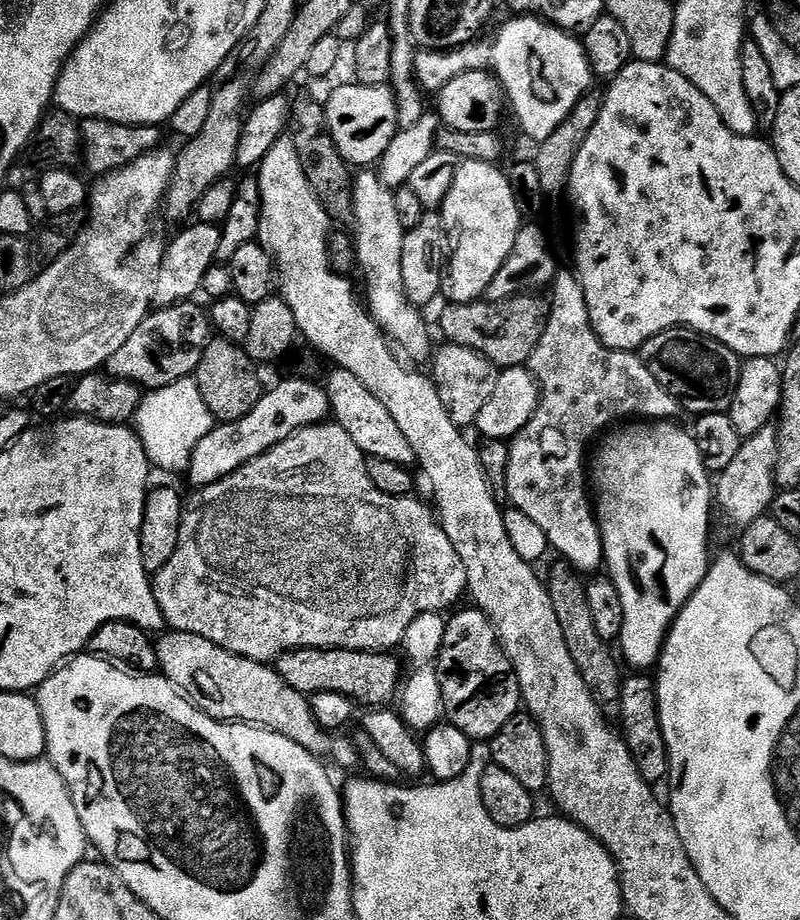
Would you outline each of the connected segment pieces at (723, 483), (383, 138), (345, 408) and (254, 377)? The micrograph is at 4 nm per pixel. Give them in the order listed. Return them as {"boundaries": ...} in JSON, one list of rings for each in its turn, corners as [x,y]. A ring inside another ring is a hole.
{"boundaries":[[[[769,426],[758,430],[758,434],[747,437],[741,443],[734,462],[719,473],[714,484],[714,504],[737,530],[743,530],[753,524],[759,516],[771,509],[772,500],[776,497],[776,467],[778,466],[778,446],[780,433],[775,427]]],[[[359,82],[344,84],[329,94],[324,104],[328,129],[349,165],[375,165],[386,154],[390,142],[394,142],[396,133],[401,131],[398,122],[396,94],[388,86],[366,86]]],[[[345,368],[332,370],[328,376],[328,384],[326,383],[326,391],[330,397],[331,407],[334,409],[335,423],[341,424],[346,434],[350,434],[354,442],[358,442],[365,456],[386,458],[386,462],[405,466],[416,464],[414,446],[406,440],[406,434],[402,434],[398,422],[394,422],[390,410],[386,410],[386,406],[382,406],[382,402],[366,388],[365,383],[359,378],[354,378],[350,370]]],[[[223,338],[209,340],[206,354],[202,354],[202,362],[196,368],[194,378],[210,406],[213,421],[233,424],[246,418],[246,414],[250,414],[250,410],[258,406],[260,397],[266,391],[266,384],[260,381],[256,371],[258,371],[256,361],[248,357],[248,353],[241,345],[232,344]]]]}

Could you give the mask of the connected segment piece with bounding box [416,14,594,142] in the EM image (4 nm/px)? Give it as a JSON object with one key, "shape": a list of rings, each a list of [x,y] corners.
{"shape":[[[520,14],[516,20],[508,20],[496,32],[493,40],[477,38],[470,44],[464,44],[461,48],[449,48],[442,52],[424,50],[416,58],[416,79],[420,81],[420,87],[428,94],[439,94],[446,82],[454,82],[458,74],[467,72],[493,73],[500,81],[505,93],[510,110],[516,114],[516,120],[520,128],[529,136],[533,142],[539,142],[550,138],[566,118],[578,106],[578,102],[586,95],[589,95],[588,88],[594,83],[592,67],[584,53],[584,45],[575,35],[569,34],[563,28],[548,23],[547,20],[531,14]]]}

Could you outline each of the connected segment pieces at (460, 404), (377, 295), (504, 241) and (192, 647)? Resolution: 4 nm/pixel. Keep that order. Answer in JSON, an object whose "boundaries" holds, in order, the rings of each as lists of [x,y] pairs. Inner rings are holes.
{"boundaries":[[[[447,342],[441,343],[431,357],[430,375],[436,384],[438,394],[442,398],[442,406],[446,406],[446,414],[461,430],[468,430],[475,425],[478,414],[482,414],[482,406],[490,402],[490,394],[494,394],[494,386],[498,386],[501,369],[496,367],[482,354],[470,350],[466,346],[458,346]]],[[[372,170],[355,177],[352,185],[356,218],[354,221],[354,239],[356,242],[356,262],[358,272],[364,275],[364,288],[368,291],[366,307],[376,320],[377,326],[393,345],[402,349],[409,361],[427,361],[433,355],[434,343],[428,333],[428,324],[417,305],[408,300],[402,280],[402,242],[405,229],[398,214],[396,192],[380,181],[379,175]]],[[[466,160],[460,165],[460,173],[450,190],[450,194],[444,199],[442,215],[454,229],[454,247],[450,252],[450,259],[446,265],[446,279],[442,285],[443,295],[453,304],[469,304],[481,299],[485,290],[494,282],[494,274],[502,270],[502,262],[514,250],[514,242],[518,238],[522,227],[522,209],[516,200],[516,192],[512,188],[512,181],[506,175],[503,167]]],[[[168,630],[155,641],[159,671],[207,716],[234,724],[255,724],[282,734],[317,758],[329,756],[340,768],[361,763],[353,741],[344,734],[333,734],[316,721],[309,697],[286,686],[275,667],[242,658],[198,634]],[[161,639],[161,640],[160,640]]]]}

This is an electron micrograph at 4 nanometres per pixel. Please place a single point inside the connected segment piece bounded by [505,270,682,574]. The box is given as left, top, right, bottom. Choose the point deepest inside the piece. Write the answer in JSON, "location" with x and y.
{"location":[585,386]}

